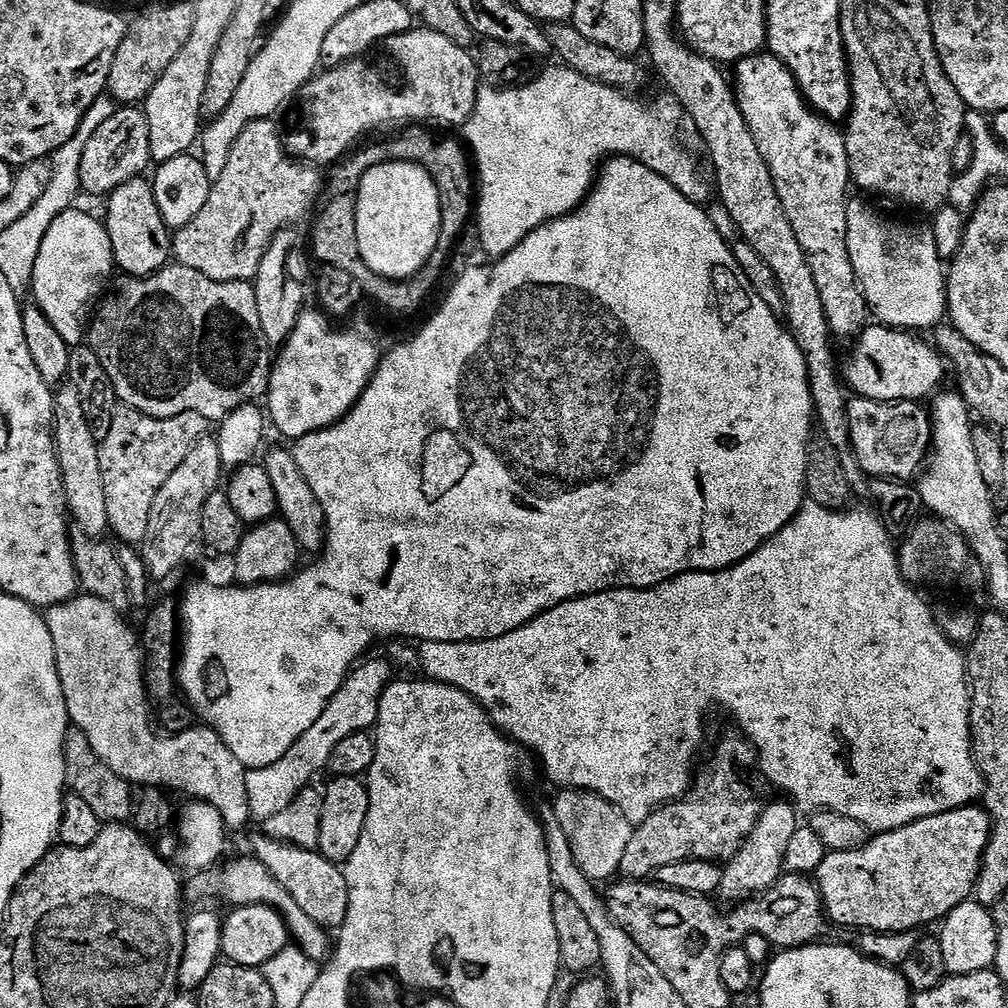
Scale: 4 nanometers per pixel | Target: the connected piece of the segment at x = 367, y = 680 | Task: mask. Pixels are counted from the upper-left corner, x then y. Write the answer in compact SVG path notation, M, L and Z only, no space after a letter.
M387 659L384 660L361 663L345 680L338 694L334 694L322 718L318 718L318 722L314 722L314 726L310 726L310 730L306 730L306 734L302 734L302 738L298 738L298 742L294 742L294 746L290 746L290 750L286 750L286 754L278 758L278 762L247 769L246 789L253 821L263 822L286 810L286 806L294 802L296 795L303 788L309 787L320 771L323 773L327 769L330 754L334 754L334 746L338 746L338 742L350 738L350 734L375 729L380 699L394 679L393 665Z

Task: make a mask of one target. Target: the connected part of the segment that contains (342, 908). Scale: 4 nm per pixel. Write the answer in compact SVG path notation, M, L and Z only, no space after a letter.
M260 830L252 833L248 842L256 860L270 870L282 888L314 922L329 930L338 930L344 924L349 910L349 884L339 865L331 863L318 850L278 842Z

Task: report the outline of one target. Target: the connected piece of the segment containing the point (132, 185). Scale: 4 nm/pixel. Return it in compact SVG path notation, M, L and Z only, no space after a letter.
M137 178L118 186L107 197L106 227L113 246L115 267L126 276L153 276L168 267L172 256L170 229L158 210L154 190L147 179Z

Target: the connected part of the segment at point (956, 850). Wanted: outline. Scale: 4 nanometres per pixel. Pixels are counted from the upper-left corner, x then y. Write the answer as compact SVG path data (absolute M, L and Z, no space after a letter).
M969 806L967 808L955 808L954 810L950 810L949 812L943 812L942 814L938 814L937 816L931 816L930 818L922 818L921 820L916 820L912 824L907 824L906 826L902 826L901 828L895 828L892 832L881 832L879 834L873 835L871 839L869 839L867 844L863 844L861 848L855 848L854 850L846 850L845 852L829 852L828 857L822 862L822 866L818 866L818 870L814 874L814 883L817 888L820 890L820 898L824 901L824 911L831 923L833 925L841 924L844 928L864 928L860 930L867 930L872 934L883 934L885 932L910 932L913 930L920 930L920 927L923 924L932 924L935 922L943 921L944 917L950 915L953 910L958 907L960 903L964 900L969 899L975 893L976 890L976 879L978 878L978 874L980 873L980 863L984 860L984 850L988 845L988 839L992 836L992 817L988 815L987 811L983 807L980 806Z

